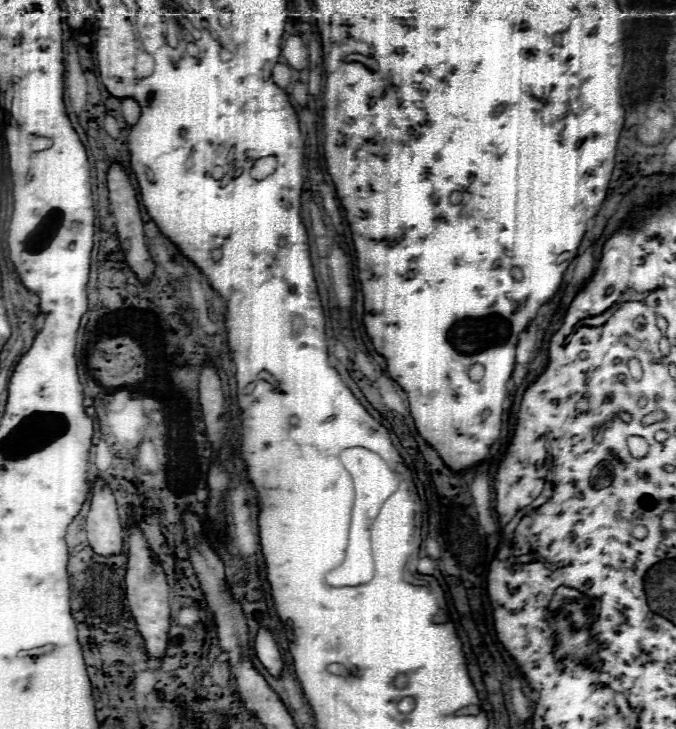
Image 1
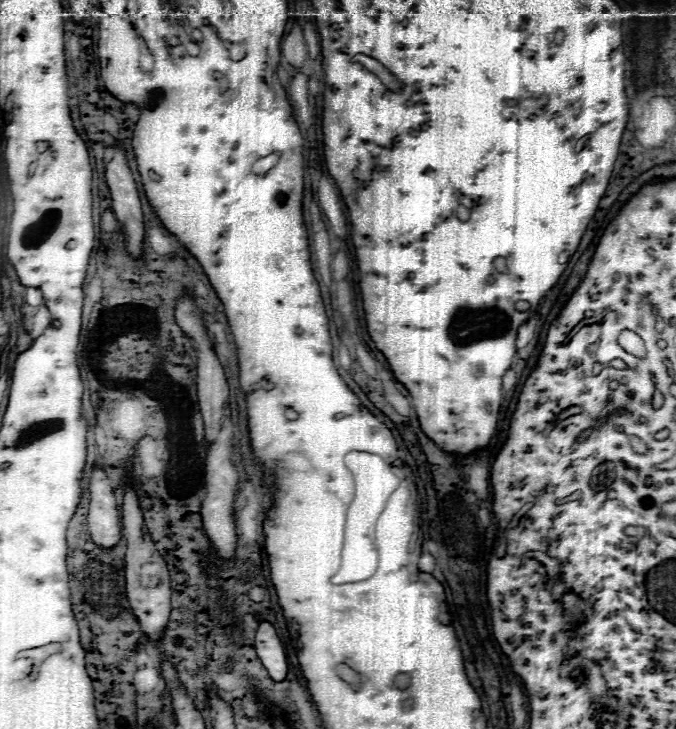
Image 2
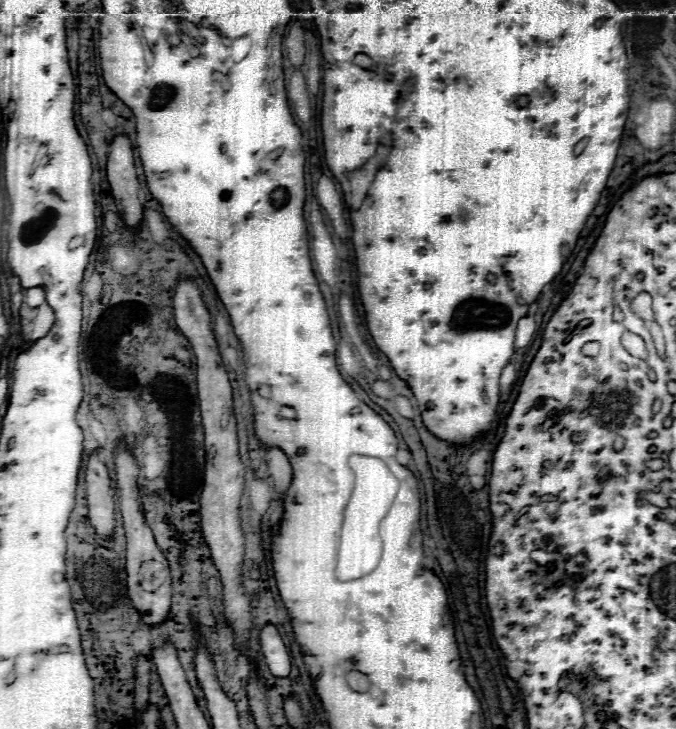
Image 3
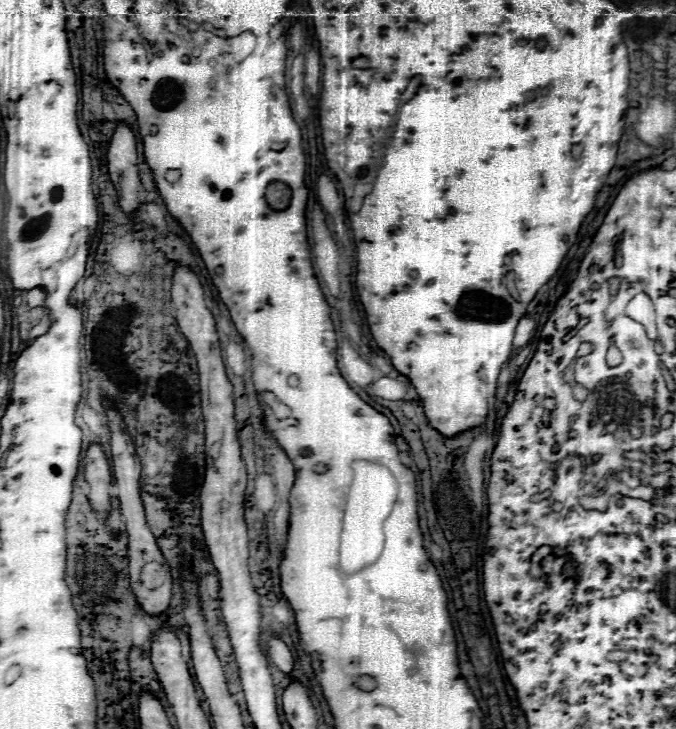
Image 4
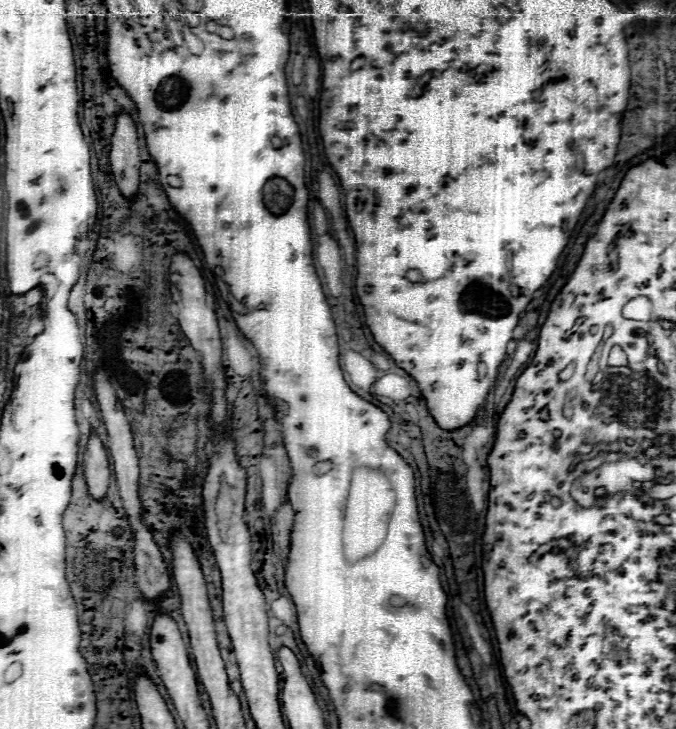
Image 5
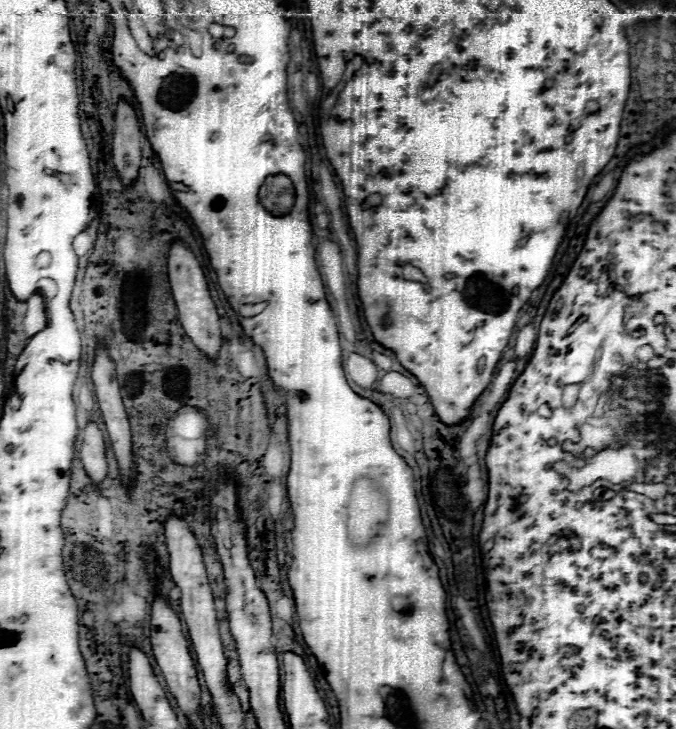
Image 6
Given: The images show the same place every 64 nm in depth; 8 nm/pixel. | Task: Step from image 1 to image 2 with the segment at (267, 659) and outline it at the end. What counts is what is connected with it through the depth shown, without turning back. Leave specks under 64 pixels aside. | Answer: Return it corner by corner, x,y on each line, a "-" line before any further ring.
268,622
260,624
260,628
256,632
254,648
272,680
276,680
276,674
286,674
286,670
288,670
286,656
284,656
282,644
280,644
272,624
268,624

